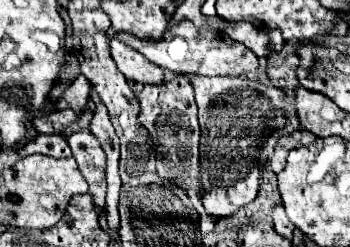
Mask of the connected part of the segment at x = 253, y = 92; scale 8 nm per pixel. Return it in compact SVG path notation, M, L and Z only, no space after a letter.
M200 77L192 79L196 89L198 103L198 121L202 129L200 137L200 187L204 187L206 195L202 197L202 205L208 217L220 219L236 213L240 207L252 203L258 193L258 155L266 139L276 127L286 125L284 117L284 91L272 85L264 85L260 81L250 81L246 77Z

